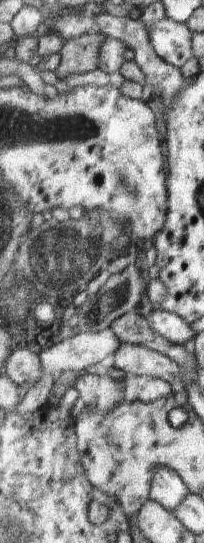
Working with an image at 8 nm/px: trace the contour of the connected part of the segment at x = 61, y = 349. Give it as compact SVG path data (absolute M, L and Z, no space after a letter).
M111 327L103 331L75 334L66 340L55 340L53 346L43 351L40 356L42 357L44 371L58 376L65 371L85 371L91 365L97 365L104 357L109 357L111 353L116 352L119 343L120 337Z

